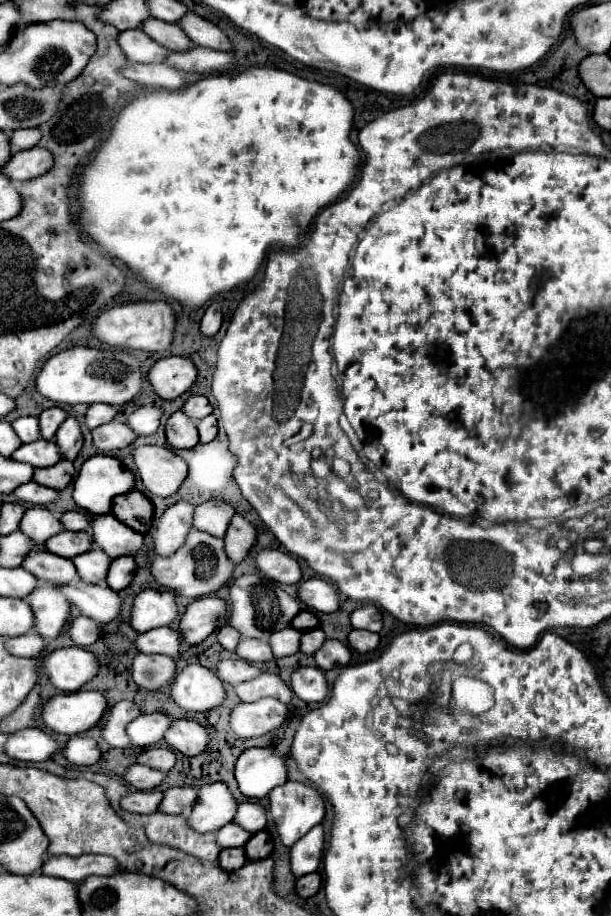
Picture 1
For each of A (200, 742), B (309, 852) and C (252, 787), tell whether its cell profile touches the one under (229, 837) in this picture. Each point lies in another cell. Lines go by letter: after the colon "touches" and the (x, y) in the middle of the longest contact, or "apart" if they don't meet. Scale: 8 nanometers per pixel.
A: apart
B: apart
C: apart

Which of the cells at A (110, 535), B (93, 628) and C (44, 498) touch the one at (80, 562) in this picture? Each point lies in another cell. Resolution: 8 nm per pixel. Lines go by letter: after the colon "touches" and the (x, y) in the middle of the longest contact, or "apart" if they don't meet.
A: touches (104, 552)
B: apart
C: apart

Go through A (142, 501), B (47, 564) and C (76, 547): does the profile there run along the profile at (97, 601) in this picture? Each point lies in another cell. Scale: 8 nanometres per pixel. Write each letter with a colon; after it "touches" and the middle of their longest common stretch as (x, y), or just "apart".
A: apart
B: touches (68, 584)
C: apart

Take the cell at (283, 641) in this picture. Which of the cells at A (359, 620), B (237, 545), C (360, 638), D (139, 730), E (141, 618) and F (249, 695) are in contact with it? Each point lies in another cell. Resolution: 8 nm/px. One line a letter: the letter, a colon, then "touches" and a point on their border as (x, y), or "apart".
A: apart
B: apart
C: apart
D: apart
E: apart
F: apart

